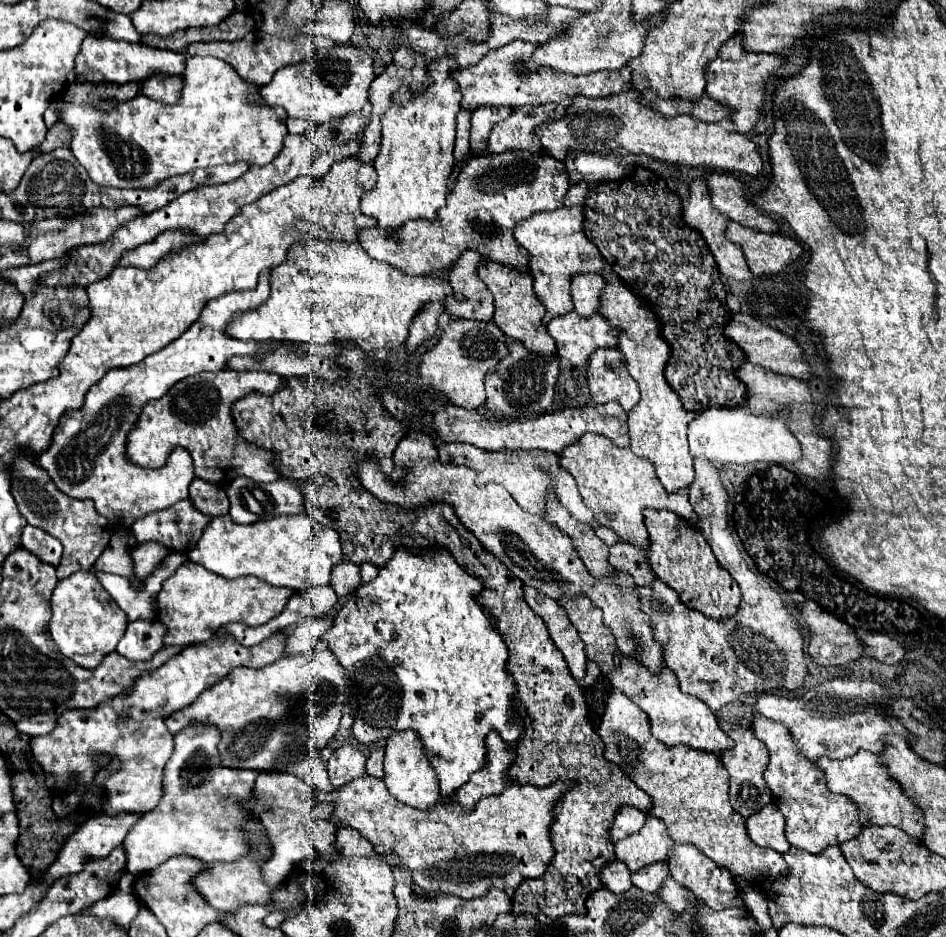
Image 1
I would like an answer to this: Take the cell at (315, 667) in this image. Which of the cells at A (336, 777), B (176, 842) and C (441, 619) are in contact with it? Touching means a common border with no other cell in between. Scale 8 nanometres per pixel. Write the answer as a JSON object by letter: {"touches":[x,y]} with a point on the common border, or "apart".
{"A":{"touches":[328,775]},"B":{"touches":[216,746]},"C":{"touches":[339,665]}}

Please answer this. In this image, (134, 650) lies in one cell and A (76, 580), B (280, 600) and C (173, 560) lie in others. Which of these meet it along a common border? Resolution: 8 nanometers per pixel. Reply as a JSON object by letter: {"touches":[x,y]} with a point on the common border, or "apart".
{"A":{"touches":[123,635]},"B":{"touches":[164,628]},"C":{"touches":[141,618]}}

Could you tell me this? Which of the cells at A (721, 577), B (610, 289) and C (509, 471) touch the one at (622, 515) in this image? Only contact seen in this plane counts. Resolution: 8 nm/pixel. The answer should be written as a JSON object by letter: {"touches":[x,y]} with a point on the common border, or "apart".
{"A":{"touches":[669,511]},"B":{"touches":[655,472]},"C":{"touches":[577,489]}}

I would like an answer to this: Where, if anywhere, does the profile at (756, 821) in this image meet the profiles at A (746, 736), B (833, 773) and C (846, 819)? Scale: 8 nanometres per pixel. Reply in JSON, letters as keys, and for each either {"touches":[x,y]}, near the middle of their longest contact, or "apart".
{"A":{"touches":[759,810]},"B":"apart","C":{"touches":[784,823]}}

